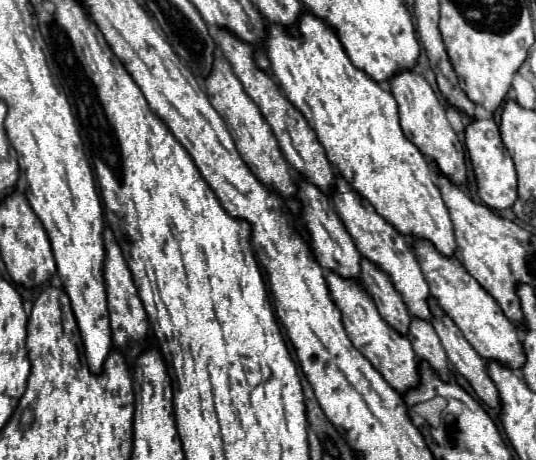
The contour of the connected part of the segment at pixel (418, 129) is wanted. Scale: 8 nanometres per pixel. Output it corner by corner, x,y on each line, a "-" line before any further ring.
401,72
391,78
389,88
399,106
399,122
401,122
405,138
411,140
423,152
423,156
427,156
431,162
437,164
437,170
441,176
447,176
447,180
451,180
451,184
465,186
467,168
465,168
463,146
461,146
457,134
453,132
453,128
449,126
449,122
445,118
445,108
439,104
437,96
431,90
431,86
427,84
427,80
415,72

